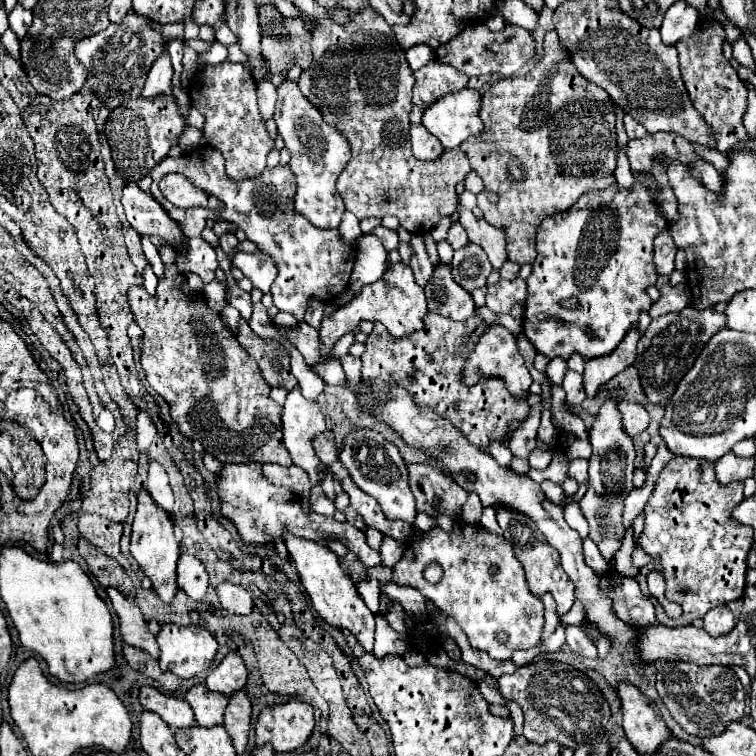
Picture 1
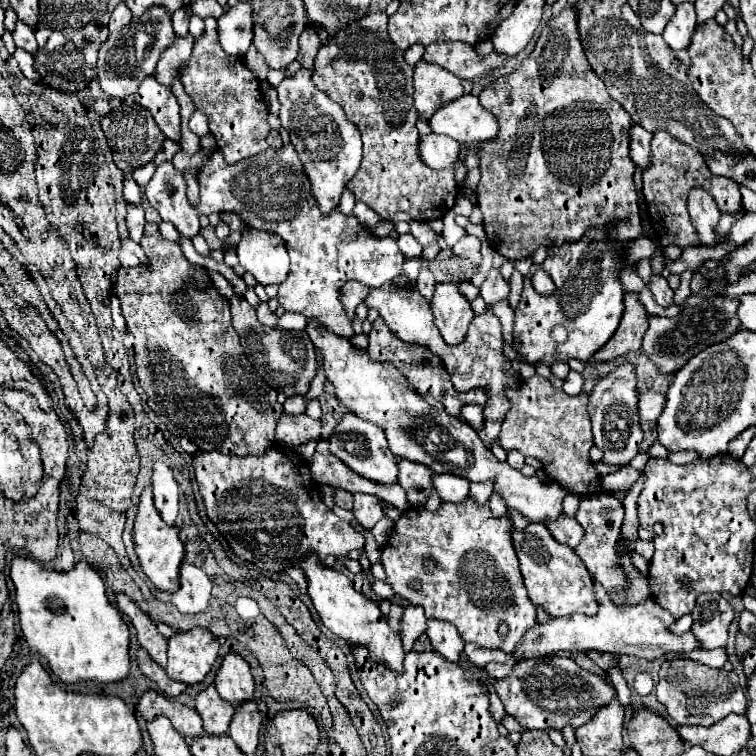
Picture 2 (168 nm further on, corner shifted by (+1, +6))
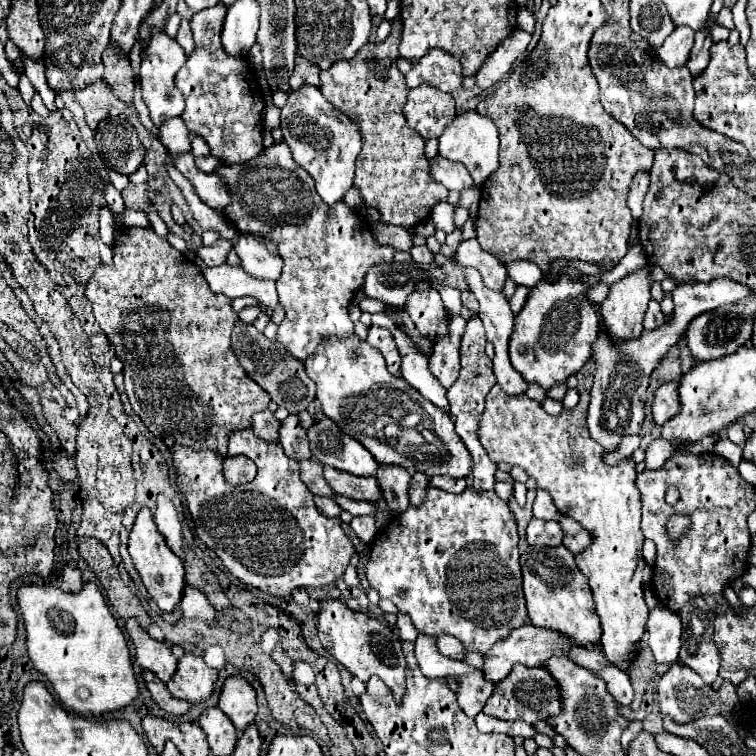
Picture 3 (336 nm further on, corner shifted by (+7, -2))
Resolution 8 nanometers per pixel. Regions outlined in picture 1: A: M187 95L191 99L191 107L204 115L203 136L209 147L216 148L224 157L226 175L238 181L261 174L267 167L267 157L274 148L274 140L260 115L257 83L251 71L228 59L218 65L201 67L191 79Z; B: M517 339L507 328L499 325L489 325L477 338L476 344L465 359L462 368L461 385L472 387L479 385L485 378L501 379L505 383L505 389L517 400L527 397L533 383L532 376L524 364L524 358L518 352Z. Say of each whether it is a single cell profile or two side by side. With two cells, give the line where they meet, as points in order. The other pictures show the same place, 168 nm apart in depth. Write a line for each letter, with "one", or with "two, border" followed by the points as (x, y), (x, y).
A: one
B: one

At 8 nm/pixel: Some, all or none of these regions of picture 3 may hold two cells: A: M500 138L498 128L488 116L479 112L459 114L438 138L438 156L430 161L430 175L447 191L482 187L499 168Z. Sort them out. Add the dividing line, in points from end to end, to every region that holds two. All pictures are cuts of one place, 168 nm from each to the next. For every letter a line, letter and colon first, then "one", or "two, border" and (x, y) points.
A: two, border (438, 155), (440, 154), (458, 161), (479, 187)

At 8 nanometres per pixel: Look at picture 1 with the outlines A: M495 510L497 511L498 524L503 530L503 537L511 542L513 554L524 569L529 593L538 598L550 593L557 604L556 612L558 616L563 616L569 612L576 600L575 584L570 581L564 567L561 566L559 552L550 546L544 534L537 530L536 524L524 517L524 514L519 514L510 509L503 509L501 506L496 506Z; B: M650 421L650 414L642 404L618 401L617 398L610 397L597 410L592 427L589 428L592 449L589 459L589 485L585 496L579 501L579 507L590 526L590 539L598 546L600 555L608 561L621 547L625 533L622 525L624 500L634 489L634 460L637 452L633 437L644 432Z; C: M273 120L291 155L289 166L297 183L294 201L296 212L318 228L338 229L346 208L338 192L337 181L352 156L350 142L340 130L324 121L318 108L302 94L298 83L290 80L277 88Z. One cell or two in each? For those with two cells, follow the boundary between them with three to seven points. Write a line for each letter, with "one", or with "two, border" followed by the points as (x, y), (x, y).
A: one
B: two, border (619, 401), (618, 411), (622, 419), (623, 429), (632, 437)
C: one

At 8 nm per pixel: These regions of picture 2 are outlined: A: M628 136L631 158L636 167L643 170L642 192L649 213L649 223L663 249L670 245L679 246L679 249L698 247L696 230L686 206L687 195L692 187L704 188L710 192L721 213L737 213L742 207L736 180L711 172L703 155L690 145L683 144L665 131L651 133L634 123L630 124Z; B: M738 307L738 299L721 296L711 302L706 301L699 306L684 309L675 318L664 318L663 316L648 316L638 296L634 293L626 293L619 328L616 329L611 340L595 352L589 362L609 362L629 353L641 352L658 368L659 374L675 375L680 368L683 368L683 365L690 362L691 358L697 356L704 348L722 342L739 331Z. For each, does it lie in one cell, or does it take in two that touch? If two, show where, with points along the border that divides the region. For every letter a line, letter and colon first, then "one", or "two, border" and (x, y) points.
A: two, border (654, 133), (649, 142), (650, 160), (642, 169)
B: two, border (648, 316), (644, 334), (640, 351)

